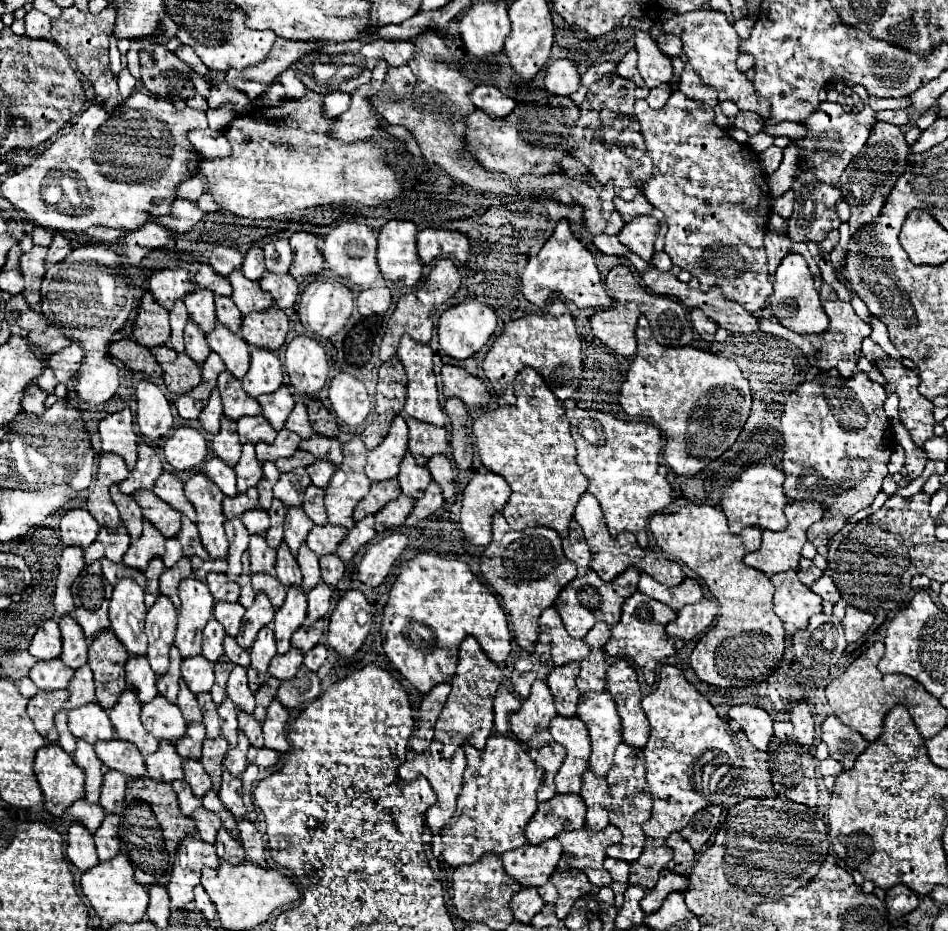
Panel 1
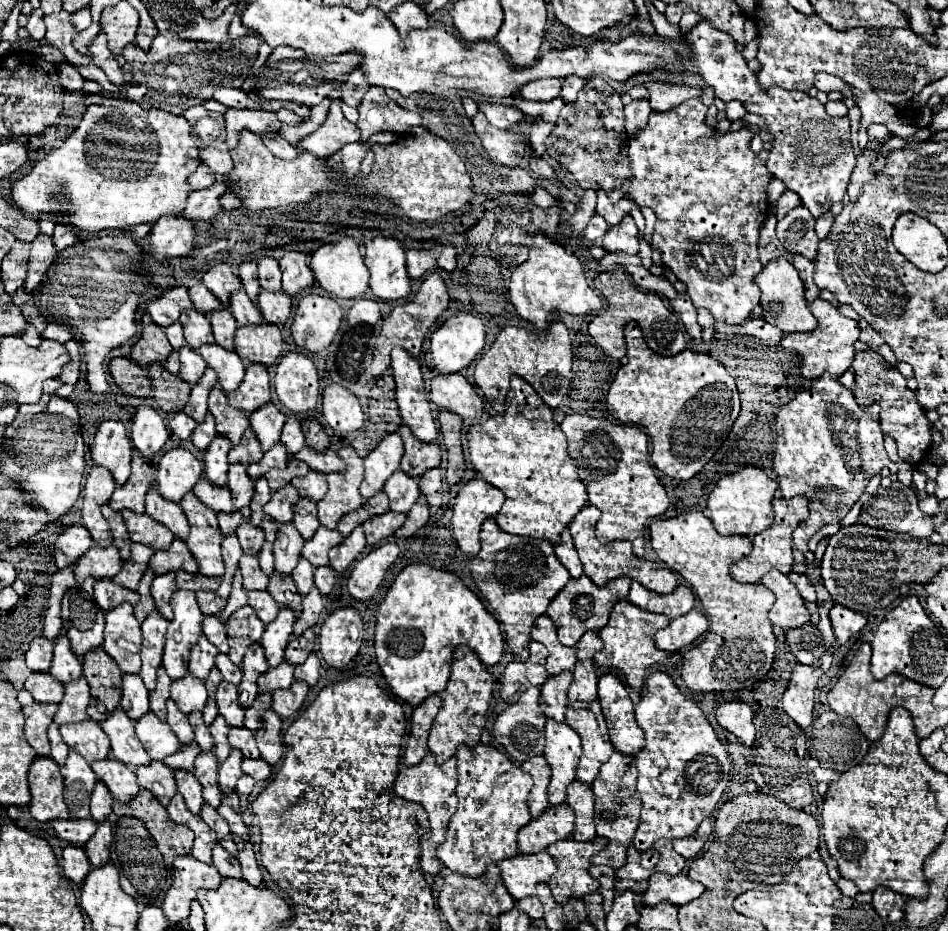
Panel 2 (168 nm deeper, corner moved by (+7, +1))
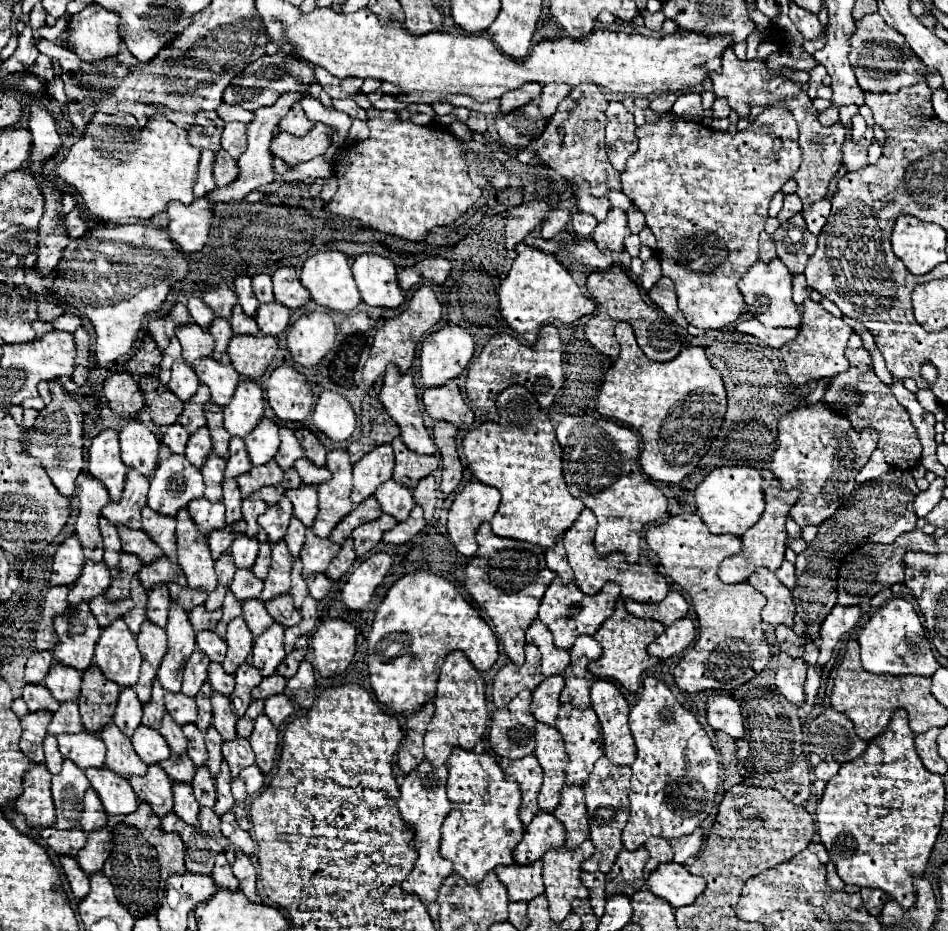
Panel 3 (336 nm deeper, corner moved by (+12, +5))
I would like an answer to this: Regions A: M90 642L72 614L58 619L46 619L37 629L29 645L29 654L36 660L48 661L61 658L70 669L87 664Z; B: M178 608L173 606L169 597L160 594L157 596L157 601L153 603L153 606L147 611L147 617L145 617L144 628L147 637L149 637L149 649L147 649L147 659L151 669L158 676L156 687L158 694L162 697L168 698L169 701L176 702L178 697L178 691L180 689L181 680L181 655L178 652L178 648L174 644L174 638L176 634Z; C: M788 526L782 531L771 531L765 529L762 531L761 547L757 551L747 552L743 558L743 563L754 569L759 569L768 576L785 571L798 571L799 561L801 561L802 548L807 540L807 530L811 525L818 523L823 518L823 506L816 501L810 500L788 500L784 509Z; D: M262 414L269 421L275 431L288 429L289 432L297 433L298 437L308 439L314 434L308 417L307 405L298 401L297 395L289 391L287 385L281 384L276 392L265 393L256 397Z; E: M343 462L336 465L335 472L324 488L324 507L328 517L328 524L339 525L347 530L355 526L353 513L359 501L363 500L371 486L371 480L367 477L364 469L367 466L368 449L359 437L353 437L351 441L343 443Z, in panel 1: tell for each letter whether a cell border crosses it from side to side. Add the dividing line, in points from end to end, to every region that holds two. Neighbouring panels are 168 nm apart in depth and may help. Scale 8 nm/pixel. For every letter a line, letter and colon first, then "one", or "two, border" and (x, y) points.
A: two, border (57, 621), (61, 638), (60, 657)
B: two, border (173, 643), (168, 652), (169, 664), (167, 669), (158, 676)
C: one
D: two, border (297, 399), (284, 422), (284, 428)
E: one

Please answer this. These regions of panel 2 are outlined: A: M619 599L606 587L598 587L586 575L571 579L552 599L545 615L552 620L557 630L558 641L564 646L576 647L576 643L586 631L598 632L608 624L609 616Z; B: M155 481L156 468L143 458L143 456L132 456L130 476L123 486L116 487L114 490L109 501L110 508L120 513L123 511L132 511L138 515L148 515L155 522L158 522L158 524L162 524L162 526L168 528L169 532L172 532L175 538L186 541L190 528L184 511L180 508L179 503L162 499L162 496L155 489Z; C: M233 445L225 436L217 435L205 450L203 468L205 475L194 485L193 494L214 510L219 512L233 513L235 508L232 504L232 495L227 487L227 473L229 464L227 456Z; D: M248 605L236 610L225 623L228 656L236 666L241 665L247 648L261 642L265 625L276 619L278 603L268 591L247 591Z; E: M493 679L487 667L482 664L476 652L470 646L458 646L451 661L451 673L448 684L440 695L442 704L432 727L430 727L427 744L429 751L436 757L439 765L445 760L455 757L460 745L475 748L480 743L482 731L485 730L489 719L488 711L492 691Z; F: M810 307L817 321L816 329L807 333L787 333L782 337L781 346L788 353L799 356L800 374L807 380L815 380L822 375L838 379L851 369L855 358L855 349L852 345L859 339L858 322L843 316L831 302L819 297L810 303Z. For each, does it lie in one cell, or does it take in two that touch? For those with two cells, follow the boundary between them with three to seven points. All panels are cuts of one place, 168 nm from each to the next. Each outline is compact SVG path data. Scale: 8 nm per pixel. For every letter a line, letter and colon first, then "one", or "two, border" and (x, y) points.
A: one
B: two, border (154, 487), (144, 497), (145, 513)
C: two, border (204, 475), (214, 485), (226, 486)
D: two, border (248, 604), (255, 615), (265, 624)
E: one
F: one

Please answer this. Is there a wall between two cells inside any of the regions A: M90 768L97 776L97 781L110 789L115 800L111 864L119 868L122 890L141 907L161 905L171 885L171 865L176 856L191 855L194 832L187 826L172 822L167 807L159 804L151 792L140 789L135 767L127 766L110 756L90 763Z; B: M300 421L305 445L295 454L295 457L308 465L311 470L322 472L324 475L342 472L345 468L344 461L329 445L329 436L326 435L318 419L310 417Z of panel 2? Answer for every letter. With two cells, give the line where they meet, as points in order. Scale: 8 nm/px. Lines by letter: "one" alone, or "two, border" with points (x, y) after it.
A: two, border (141, 789), (133, 798), (125, 803), (115, 801)
B: two, border (305, 445), (316, 451), (324, 451), (330, 446)

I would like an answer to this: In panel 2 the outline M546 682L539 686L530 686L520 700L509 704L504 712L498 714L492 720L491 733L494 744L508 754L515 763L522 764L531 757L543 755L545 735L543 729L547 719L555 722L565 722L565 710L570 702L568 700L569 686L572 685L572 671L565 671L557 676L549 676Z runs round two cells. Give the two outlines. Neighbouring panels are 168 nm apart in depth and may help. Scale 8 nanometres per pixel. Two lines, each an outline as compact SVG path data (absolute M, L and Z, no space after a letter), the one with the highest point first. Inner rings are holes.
M565 671L557 676L549 676L540 687L540 709L547 719L565 722L565 710L569 686L572 685L572 671Z
M530 686L522 695L520 700L509 704L504 712L498 714L492 720L491 733L494 744L508 754L508 757L515 763L522 764L527 762L531 757L543 755L545 746L545 735L543 729L547 717L540 709L540 687Z

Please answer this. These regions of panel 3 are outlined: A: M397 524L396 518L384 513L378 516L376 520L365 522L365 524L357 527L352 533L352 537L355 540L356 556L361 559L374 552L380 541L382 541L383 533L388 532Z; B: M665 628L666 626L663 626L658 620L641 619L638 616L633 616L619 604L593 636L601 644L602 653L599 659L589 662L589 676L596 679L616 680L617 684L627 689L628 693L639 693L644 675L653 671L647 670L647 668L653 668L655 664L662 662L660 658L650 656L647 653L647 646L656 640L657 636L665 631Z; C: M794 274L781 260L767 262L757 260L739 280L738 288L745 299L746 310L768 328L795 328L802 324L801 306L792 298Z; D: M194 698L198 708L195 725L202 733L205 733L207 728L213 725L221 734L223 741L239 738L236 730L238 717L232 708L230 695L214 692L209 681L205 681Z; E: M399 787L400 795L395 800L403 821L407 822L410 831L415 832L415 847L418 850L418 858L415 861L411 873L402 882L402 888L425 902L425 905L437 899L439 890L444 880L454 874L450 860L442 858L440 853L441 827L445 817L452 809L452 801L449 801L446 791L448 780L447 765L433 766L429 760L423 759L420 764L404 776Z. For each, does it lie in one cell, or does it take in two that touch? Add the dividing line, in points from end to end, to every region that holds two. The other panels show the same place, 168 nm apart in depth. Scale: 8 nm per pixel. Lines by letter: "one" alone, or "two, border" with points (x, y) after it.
A: one
B: one
C: one
D: two, border (213, 691), (209, 696), (212, 724)
E: one

